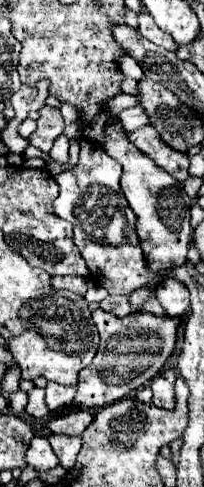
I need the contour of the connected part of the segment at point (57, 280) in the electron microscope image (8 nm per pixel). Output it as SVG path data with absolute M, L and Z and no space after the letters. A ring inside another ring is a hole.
M66 275L66 277L52 277L52 287L54 289L68 289L72 293L84 295L86 293L86 279L78 275Z

